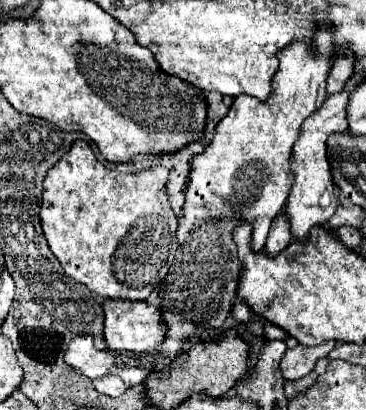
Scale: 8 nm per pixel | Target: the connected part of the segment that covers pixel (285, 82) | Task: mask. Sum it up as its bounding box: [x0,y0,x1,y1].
[65,28,333,388]

